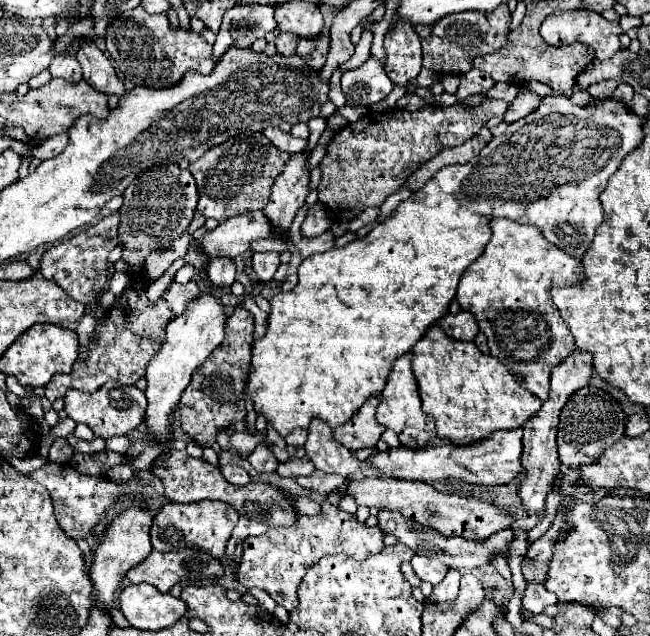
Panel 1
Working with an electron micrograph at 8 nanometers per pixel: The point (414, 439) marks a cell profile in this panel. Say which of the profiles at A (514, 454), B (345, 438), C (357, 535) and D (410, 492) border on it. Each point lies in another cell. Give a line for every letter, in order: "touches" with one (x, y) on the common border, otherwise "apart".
A: touches (413, 448)
B: touches (375, 414)
C: apart
D: apart

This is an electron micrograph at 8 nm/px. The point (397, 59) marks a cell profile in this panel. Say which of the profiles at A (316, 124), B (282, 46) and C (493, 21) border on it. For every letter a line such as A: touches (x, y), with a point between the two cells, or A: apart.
A: apart
B: apart
C: touches (422, 53)

